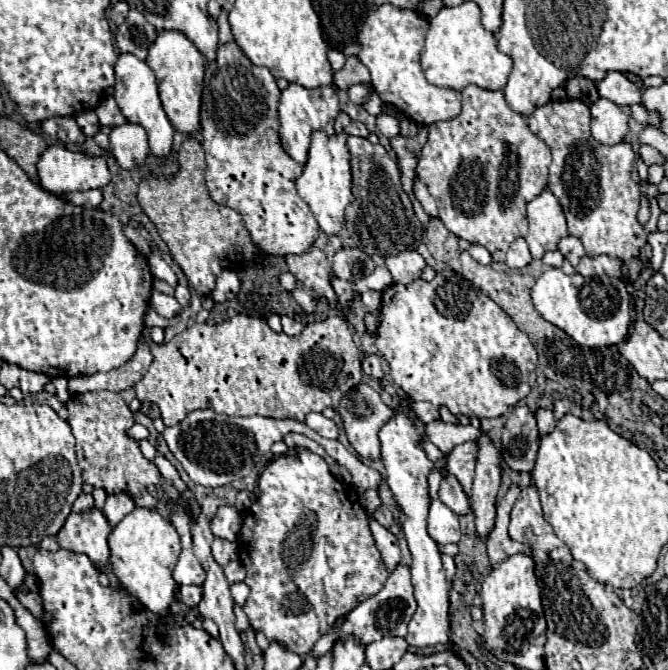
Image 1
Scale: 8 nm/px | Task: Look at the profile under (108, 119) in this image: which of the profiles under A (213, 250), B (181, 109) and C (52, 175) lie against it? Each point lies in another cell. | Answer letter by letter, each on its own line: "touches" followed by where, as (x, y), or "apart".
A: apart
B: apart
C: apart

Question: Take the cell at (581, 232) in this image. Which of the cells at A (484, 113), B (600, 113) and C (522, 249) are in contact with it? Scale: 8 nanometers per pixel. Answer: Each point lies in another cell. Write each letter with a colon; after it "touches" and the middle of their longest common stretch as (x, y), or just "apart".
A: touches (545, 144)
B: touches (593, 136)
C: apart

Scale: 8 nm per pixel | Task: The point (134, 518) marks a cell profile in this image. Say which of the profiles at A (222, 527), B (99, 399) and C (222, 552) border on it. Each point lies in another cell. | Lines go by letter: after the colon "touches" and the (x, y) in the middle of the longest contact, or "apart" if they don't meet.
A: apart
B: touches (146, 507)
C: apart

